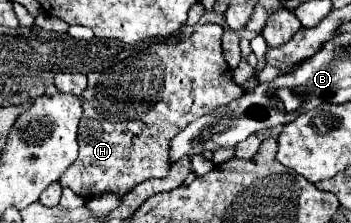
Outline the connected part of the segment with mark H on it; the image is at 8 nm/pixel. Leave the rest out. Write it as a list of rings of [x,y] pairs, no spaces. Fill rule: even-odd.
[[[203,24],[197,26],[187,40],[177,44],[151,44],[109,70],[87,74],[89,84],[81,94],[83,116],[79,124],[79,158],[59,178],[61,186],[69,186],[83,198],[101,196],[107,192],[125,196],[147,178],[165,178],[171,168],[171,140],[177,136],[177,132],[181,132],[191,120],[197,120],[199,116],[205,116],[243,94],[243,88],[233,82],[231,68],[223,58],[221,34],[221,26]]]

